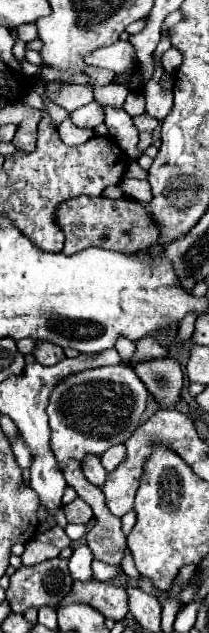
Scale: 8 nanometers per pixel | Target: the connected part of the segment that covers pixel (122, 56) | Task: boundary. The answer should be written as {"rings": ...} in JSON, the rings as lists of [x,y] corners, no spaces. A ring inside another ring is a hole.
{"rings":[[[119,40],[101,50],[93,50],[93,54],[85,54],[85,62],[89,62],[89,66],[107,68],[113,70],[117,76],[123,76],[137,64],[137,58],[135,48],[129,42]]]}

